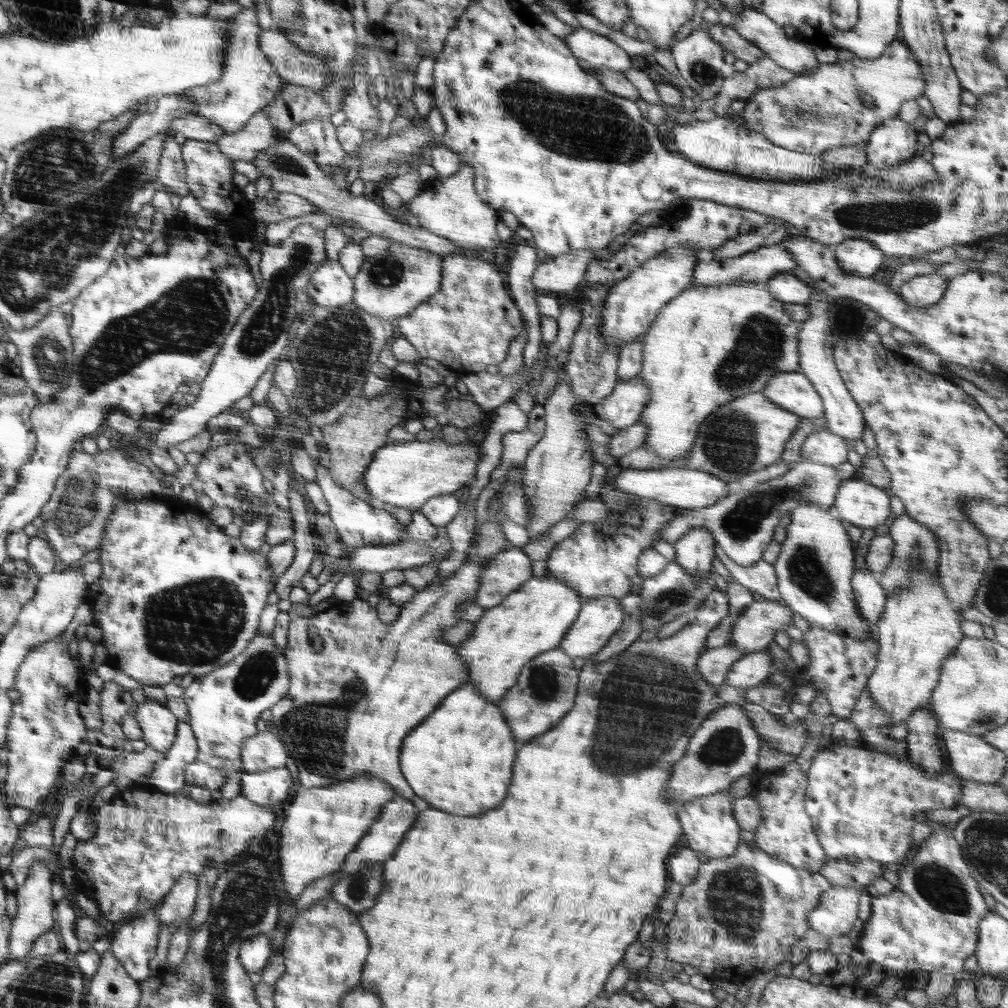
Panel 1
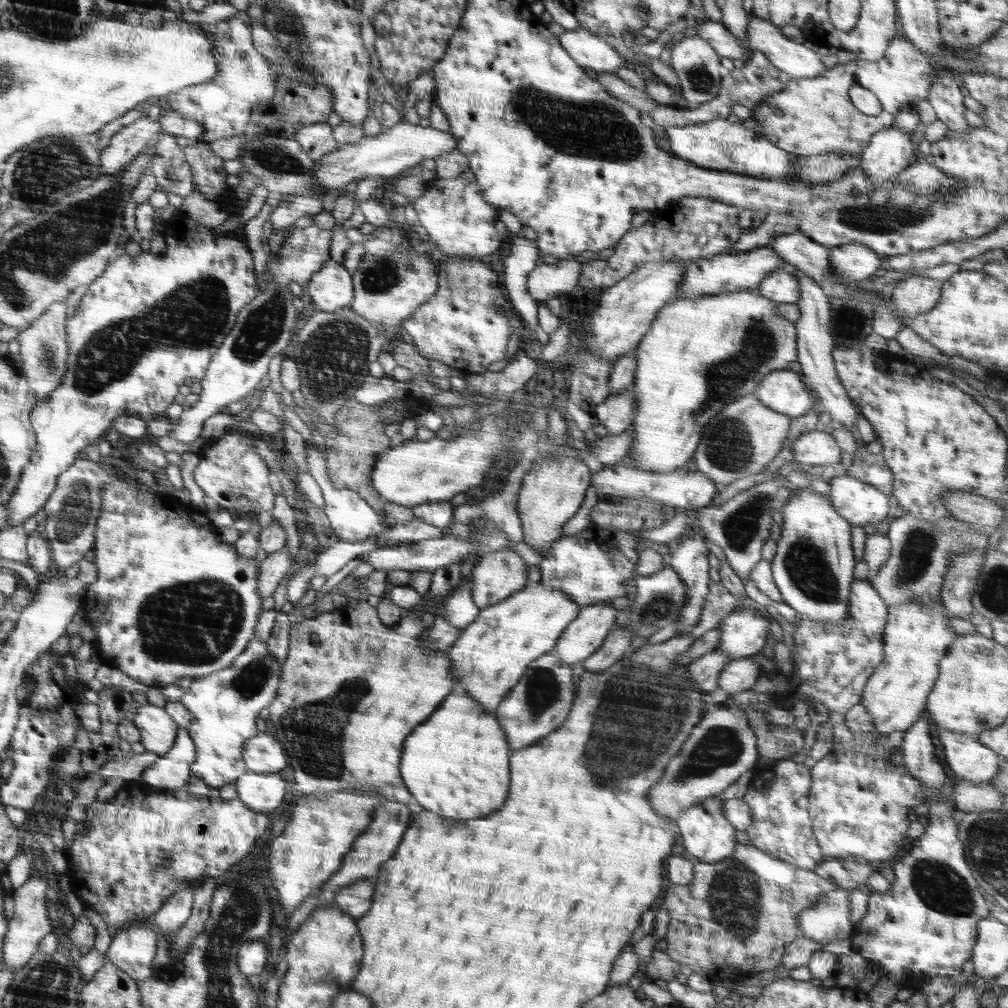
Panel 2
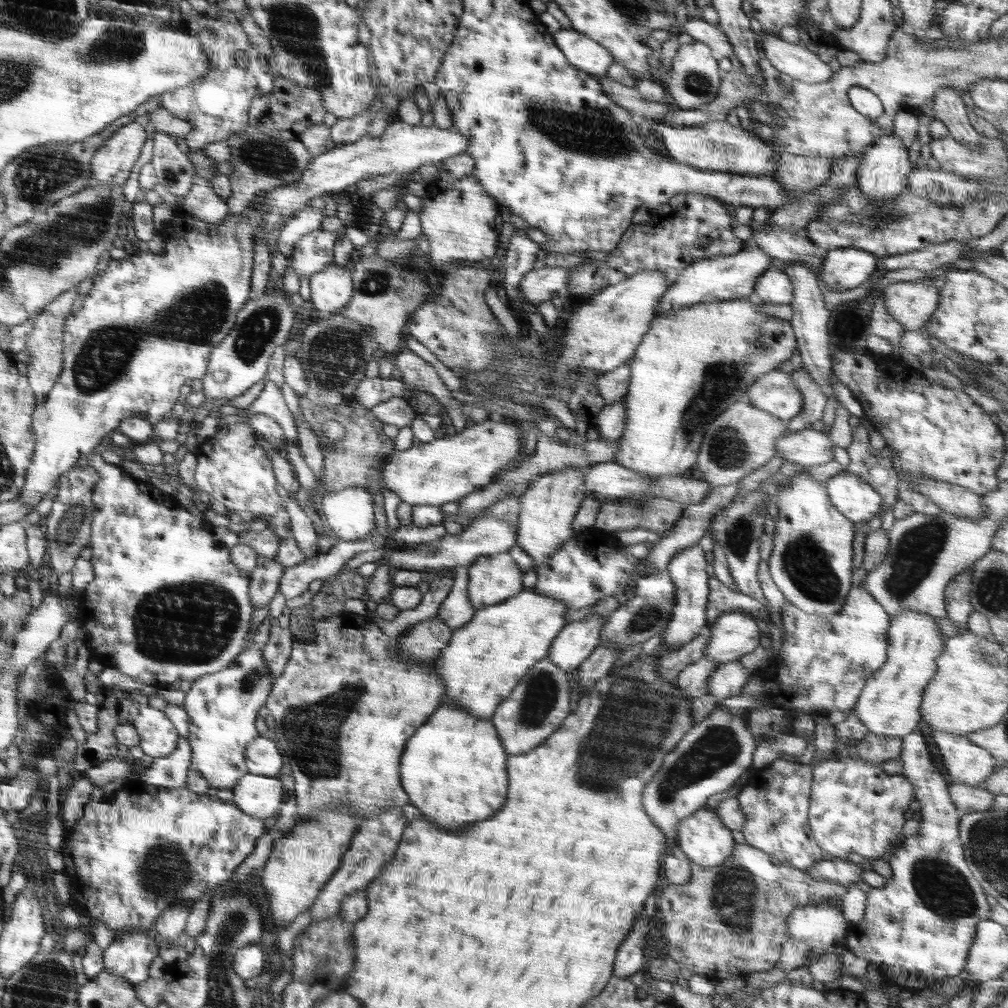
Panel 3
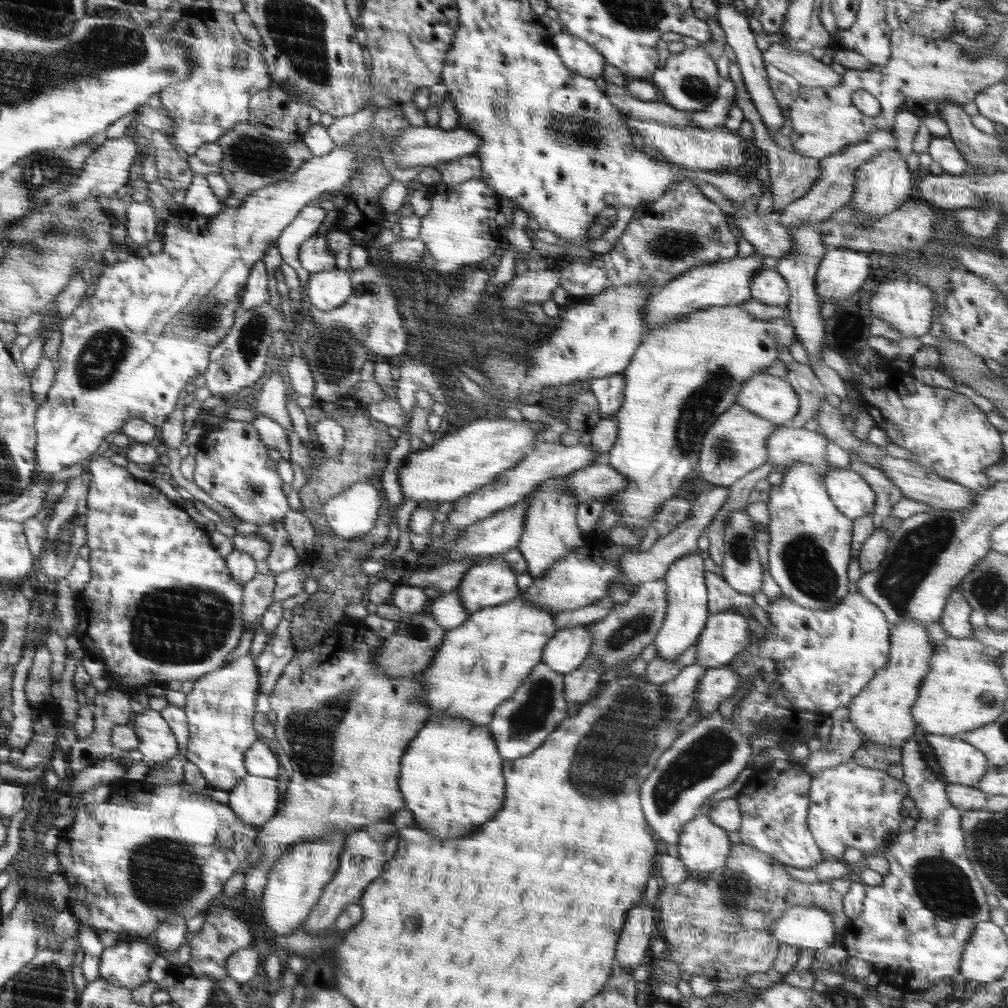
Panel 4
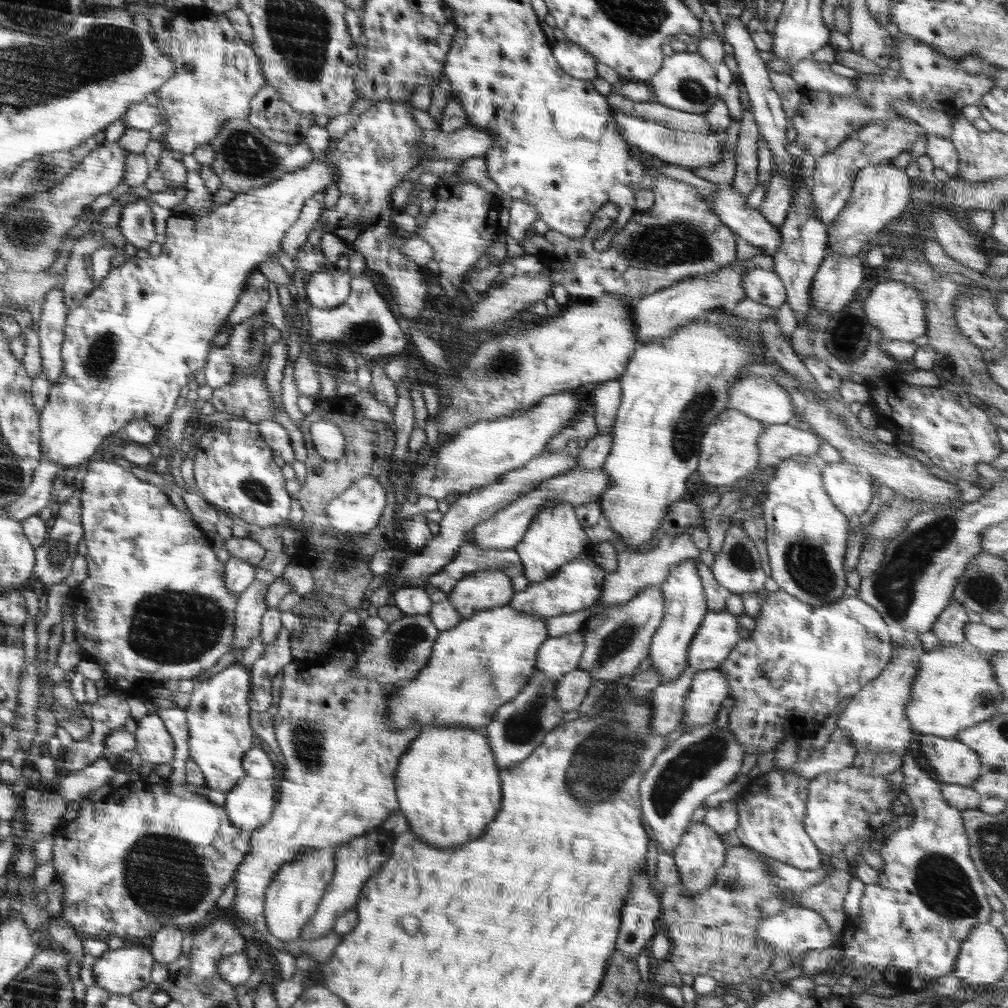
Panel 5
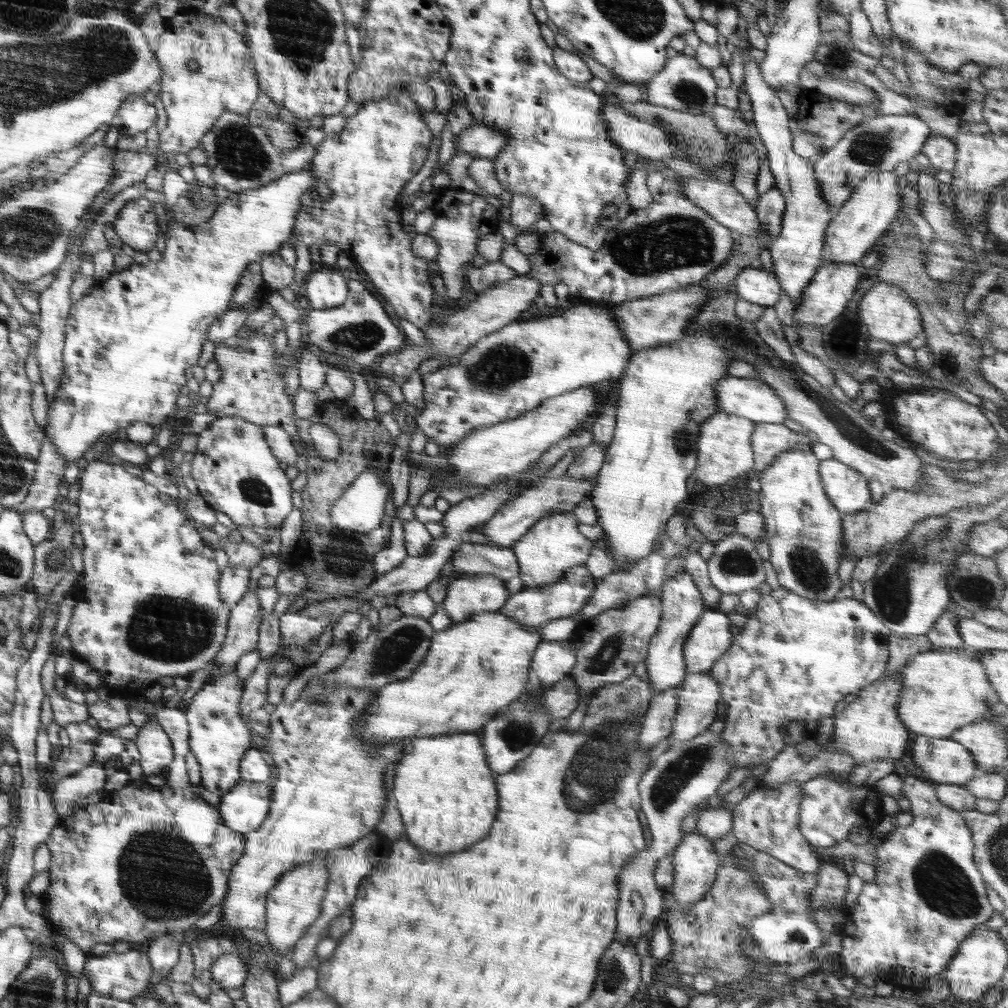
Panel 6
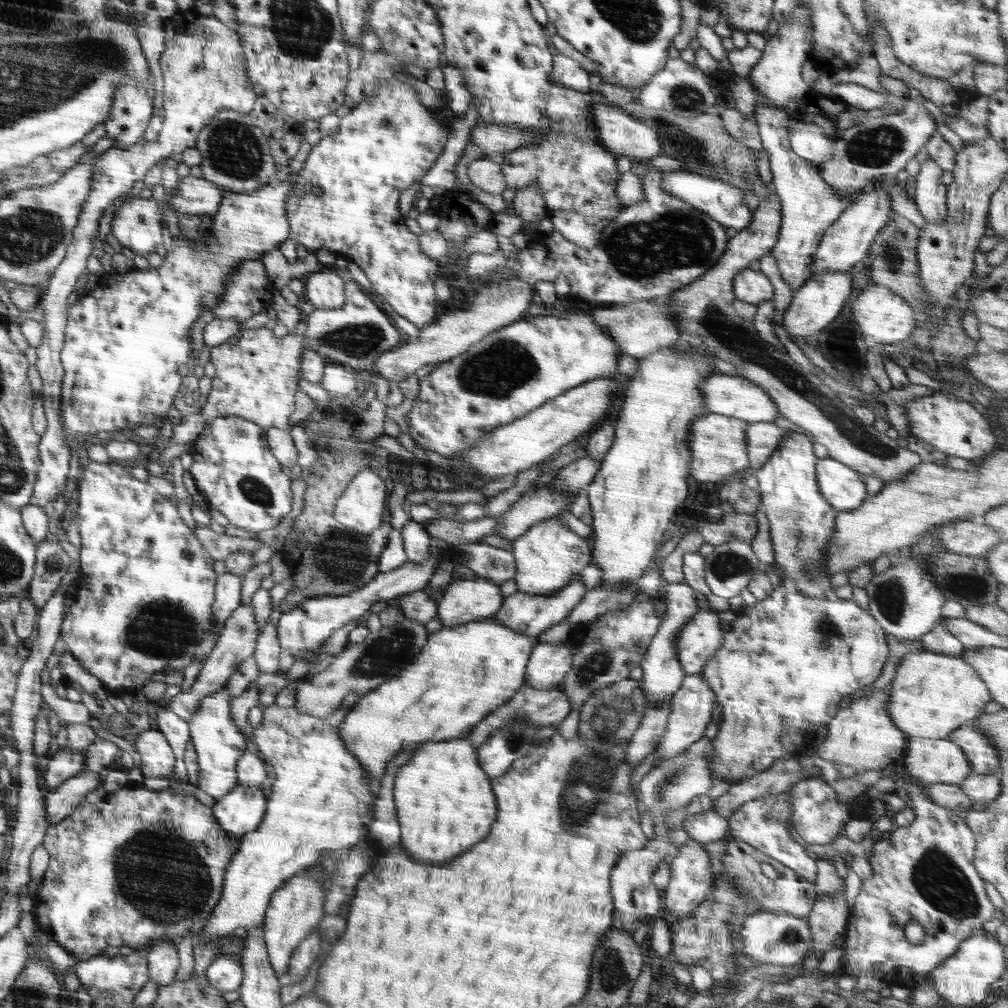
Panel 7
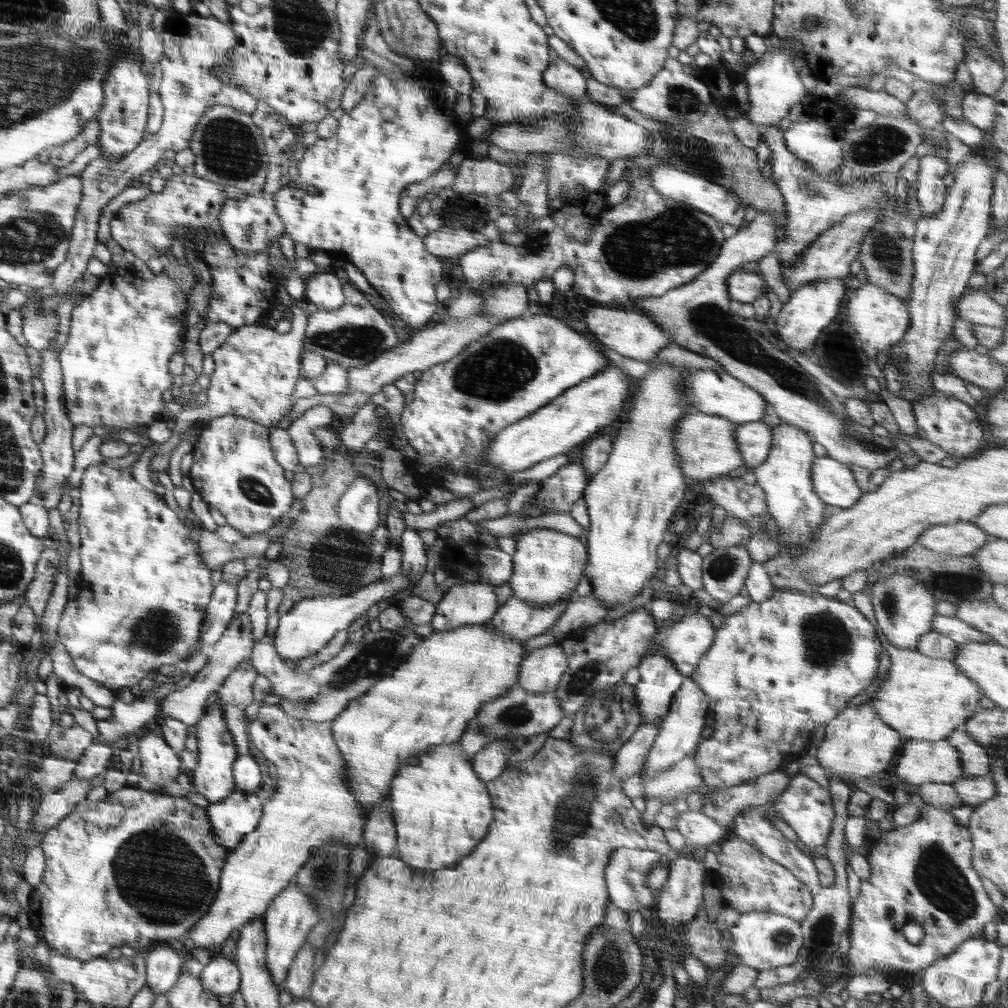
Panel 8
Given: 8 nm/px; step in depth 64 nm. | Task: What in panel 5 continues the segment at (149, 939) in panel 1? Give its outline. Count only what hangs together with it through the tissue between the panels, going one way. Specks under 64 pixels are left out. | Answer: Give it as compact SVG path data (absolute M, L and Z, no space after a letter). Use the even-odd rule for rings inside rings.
M142 944L108 949L92 965L95 984L112 994L131 996L151 983L154 961L152 951Z

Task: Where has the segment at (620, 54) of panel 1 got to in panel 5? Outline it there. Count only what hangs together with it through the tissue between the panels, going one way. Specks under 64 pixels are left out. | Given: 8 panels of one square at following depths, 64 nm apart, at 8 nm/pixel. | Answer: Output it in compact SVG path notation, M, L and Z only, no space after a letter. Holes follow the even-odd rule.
M568 38L555 41L551 49L562 70L570 76L586 81L598 77L595 67L598 60Z

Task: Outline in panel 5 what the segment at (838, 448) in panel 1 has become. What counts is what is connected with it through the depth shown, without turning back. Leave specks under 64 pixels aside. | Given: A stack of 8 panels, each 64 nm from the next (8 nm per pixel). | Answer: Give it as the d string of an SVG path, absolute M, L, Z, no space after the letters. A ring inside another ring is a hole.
M771 424L768 425L762 434L758 437L758 464L757 468L761 471L763 477L767 474L765 470L769 466L774 467L779 462L786 458L796 458L796 456L804 456L804 458L818 459L818 452L820 444L824 443L823 440L812 430L802 430L789 424Z

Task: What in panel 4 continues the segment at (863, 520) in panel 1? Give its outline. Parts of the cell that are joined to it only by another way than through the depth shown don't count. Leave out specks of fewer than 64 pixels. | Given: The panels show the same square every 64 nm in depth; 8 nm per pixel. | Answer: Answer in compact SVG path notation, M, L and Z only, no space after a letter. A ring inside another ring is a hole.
M850 466L832 467L823 481L831 501L848 518L860 518L875 508L874 489Z

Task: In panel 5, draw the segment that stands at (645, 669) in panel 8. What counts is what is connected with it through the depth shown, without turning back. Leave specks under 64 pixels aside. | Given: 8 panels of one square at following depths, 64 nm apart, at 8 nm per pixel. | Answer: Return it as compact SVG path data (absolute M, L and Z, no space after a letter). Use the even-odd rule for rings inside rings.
M685 559L672 565L668 578L661 584L664 597L664 618L652 637L649 650L652 665L658 669L662 683L674 681L682 675L687 666L687 653L696 630L709 611L701 578L695 565L695 559Z

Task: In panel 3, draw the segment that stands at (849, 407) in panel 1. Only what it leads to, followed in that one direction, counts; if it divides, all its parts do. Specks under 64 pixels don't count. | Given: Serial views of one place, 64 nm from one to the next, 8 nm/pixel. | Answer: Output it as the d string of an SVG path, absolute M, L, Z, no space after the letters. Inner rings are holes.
M786 262L783 270L793 284L793 297L790 307L794 309L794 316L789 321L795 332L797 349L800 351L802 362L807 373L816 381L828 398L836 398L833 386L829 383L829 376L833 372L832 349L829 347L828 318L830 311L826 309L821 292L820 282L815 272L804 263Z

